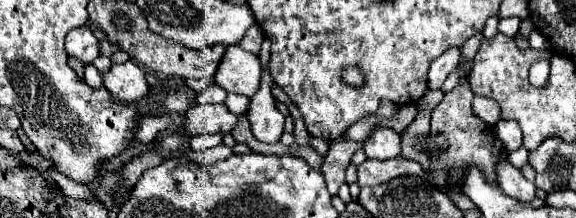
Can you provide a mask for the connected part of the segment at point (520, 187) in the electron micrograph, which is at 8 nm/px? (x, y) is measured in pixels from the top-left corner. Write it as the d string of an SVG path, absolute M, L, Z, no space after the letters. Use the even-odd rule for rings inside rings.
M500 162L496 172L498 172L500 188L504 194L508 194L520 202L530 202L536 196L536 184L528 182L518 168L510 166L510 162Z

